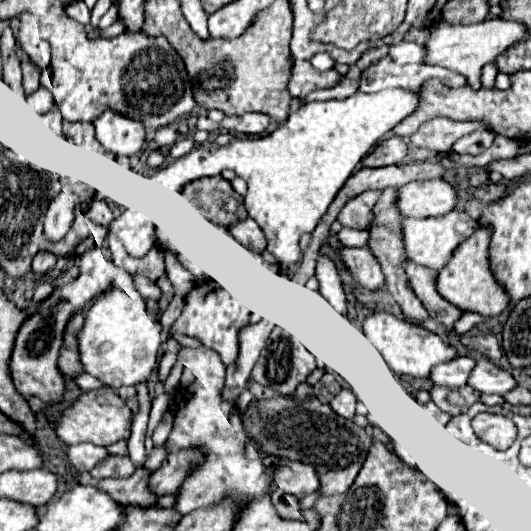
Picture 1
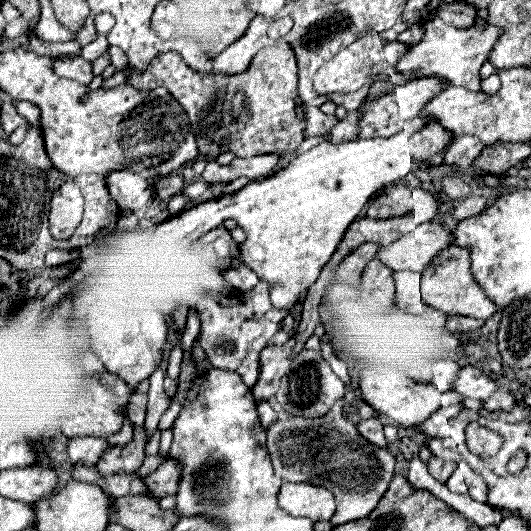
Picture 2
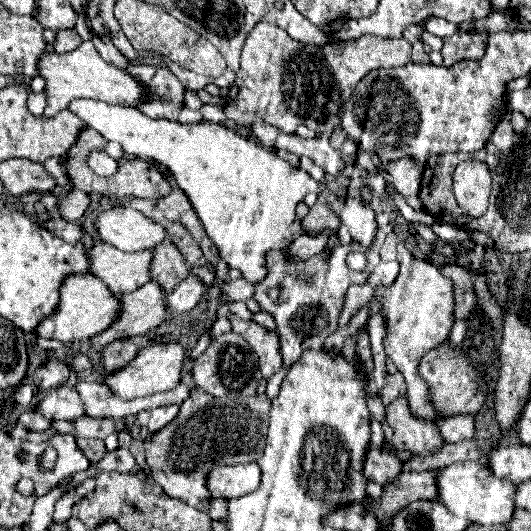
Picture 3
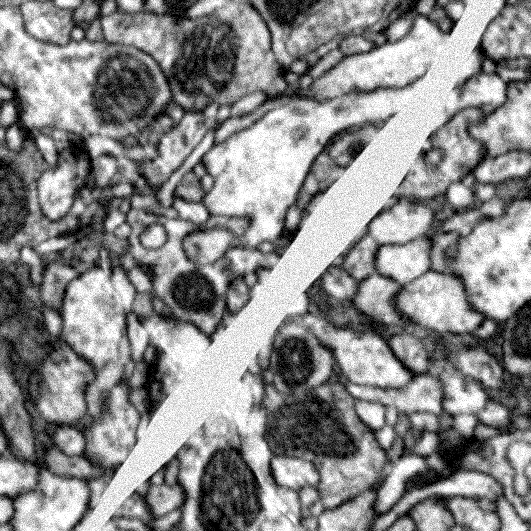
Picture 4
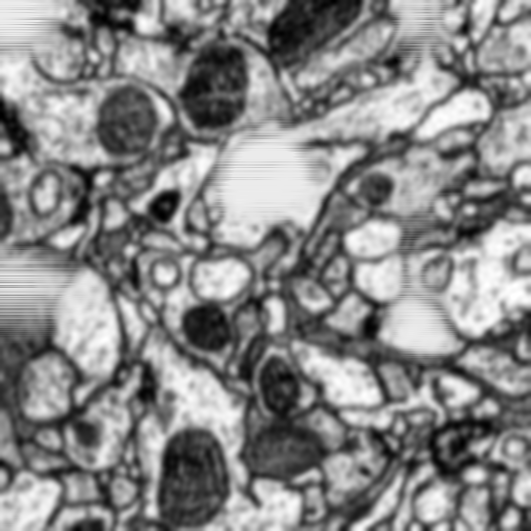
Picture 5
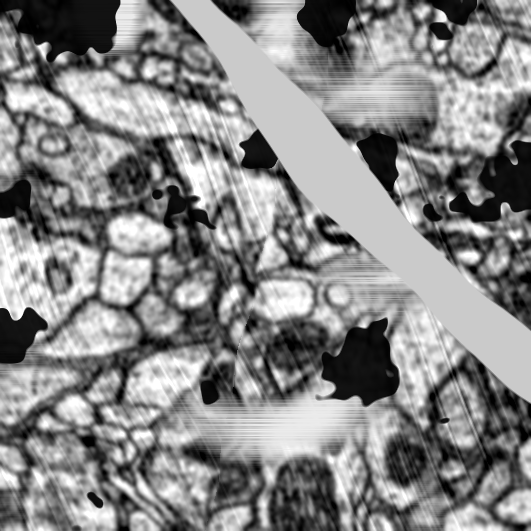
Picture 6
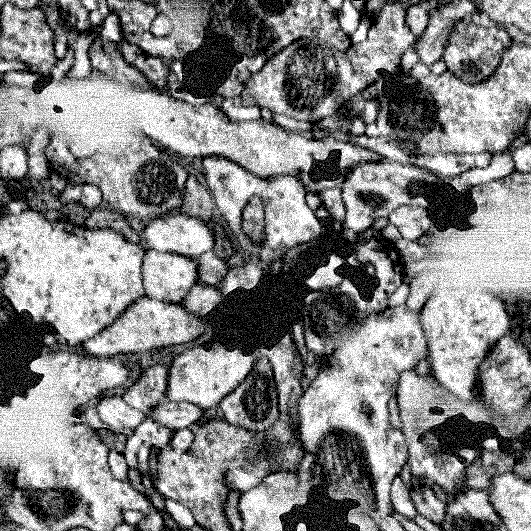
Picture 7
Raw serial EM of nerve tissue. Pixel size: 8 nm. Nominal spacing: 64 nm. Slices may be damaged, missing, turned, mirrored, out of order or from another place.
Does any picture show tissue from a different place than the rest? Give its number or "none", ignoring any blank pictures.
none

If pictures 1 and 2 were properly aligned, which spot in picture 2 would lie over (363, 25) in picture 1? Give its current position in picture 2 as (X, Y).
(372, 67)

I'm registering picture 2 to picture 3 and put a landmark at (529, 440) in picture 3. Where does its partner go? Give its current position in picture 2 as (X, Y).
(7, 462)

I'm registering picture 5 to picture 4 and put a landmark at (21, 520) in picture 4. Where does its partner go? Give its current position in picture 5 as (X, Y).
(4, 517)

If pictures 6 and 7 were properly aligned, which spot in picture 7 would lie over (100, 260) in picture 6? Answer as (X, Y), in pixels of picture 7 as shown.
(135, 258)

